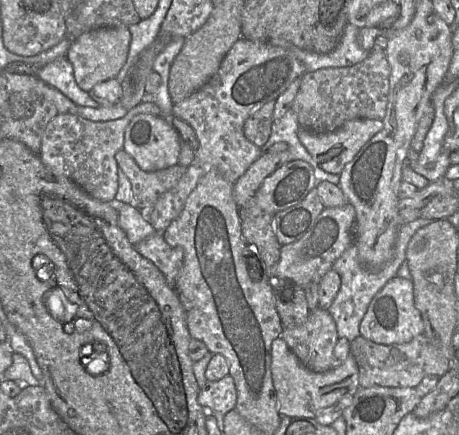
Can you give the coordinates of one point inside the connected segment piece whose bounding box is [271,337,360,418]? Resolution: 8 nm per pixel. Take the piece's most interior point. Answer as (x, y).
(300, 392)

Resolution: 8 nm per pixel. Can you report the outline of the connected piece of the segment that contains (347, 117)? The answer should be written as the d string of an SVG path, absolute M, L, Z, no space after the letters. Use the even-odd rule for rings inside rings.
M374 47L362 62L347 67L322 68L301 76L301 86L292 109L301 128L315 133L337 130L354 119L379 119L386 114L390 65L385 49Z

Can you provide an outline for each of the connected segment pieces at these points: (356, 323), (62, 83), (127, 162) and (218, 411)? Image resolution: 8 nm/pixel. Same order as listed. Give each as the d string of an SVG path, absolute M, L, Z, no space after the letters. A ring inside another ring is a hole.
M419 217L415 221L402 224L398 231L394 254L391 260L380 269L370 270L360 263L358 247L355 243L351 244L336 260L333 269L340 275L341 286L328 311L335 321L339 338L346 338L351 342L360 335L360 323L365 316L371 300L390 279L397 275L398 269L406 261L406 249L411 237L417 230L432 221L431 219Z
M67 57L57 58L37 71L39 77L46 84L58 89L78 106L99 108L100 105L83 91L74 78L73 66Z
M123 149L117 152L116 160L131 183L131 205L142 213L147 213L162 194L175 187L186 172L186 167L180 164L158 171L144 171Z
M229 374L217 381L207 380L198 394L199 404L216 417L235 409L236 401L236 386Z

